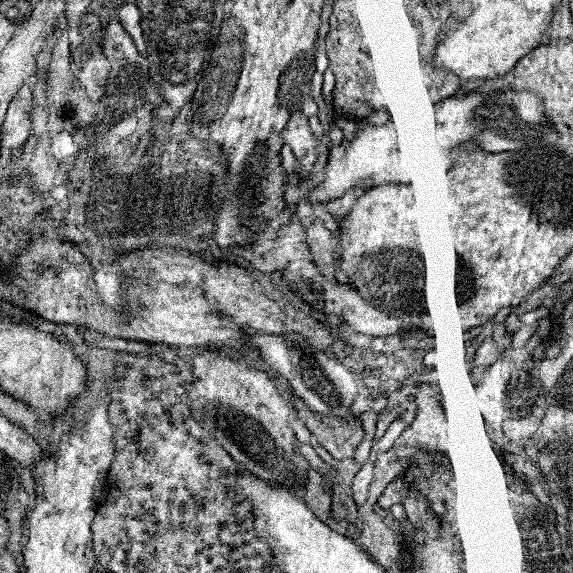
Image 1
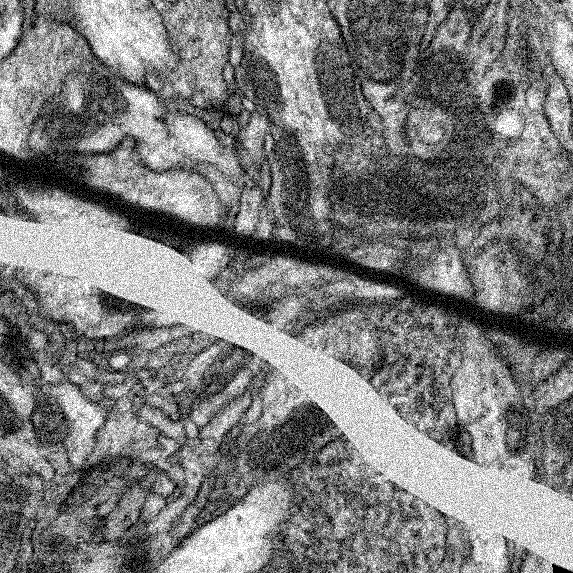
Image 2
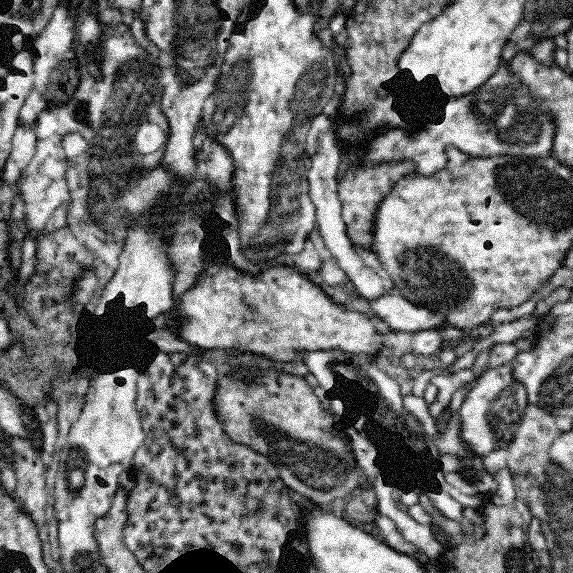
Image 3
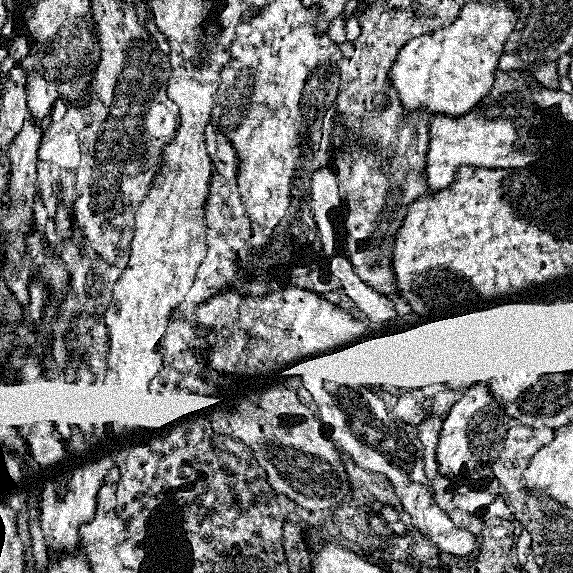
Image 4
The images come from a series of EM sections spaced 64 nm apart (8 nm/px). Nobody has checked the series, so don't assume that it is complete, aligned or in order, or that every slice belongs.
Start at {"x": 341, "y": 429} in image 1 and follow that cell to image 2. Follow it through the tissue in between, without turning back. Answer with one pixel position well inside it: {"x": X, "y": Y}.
{"x": 228, "y": 418}

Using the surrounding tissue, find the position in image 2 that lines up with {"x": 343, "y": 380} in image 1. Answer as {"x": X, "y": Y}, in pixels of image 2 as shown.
{"x": 211, "y": 358}

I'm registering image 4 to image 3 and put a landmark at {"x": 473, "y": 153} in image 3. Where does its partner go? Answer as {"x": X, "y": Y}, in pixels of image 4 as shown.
{"x": 474, "y": 167}

